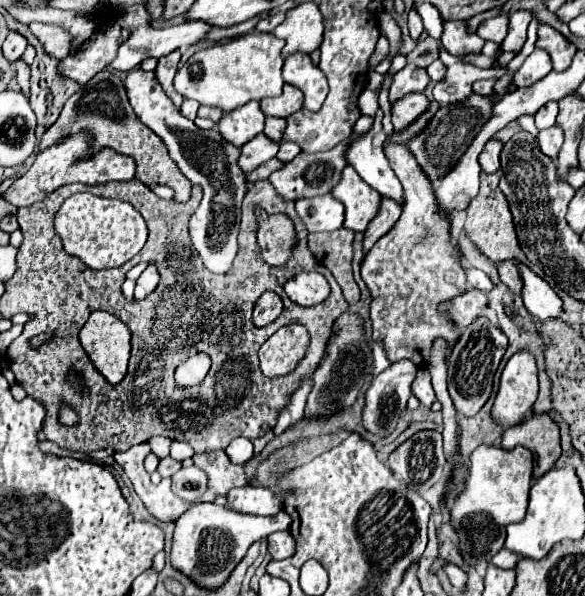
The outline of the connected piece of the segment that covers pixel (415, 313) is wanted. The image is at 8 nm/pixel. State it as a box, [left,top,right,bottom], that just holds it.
[361,141,471,367]

